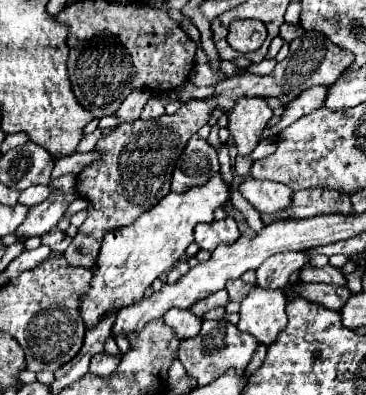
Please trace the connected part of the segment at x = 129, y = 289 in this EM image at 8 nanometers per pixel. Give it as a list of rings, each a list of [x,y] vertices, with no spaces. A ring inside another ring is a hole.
[[[214,175],[206,185],[190,189],[186,193],[168,193],[158,205],[154,205],[150,211],[142,213],[134,223],[118,227],[110,233],[104,235],[102,245],[100,245],[100,253],[96,257],[96,265],[92,267],[92,281],[90,281],[90,289],[86,293],[80,295],[80,317],[86,325],[86,329],[94,329],[106,315],[116,313],[118,309],[138,301],[144,297],[144,291],[152,285],[152,281],[156,277],[160,277],[162,273],[170,271],[176,261],[184,255],[186,247],[194,241],[194,227],[198,223],[212,223],[214,217],[214,209],[224,205],[228,199],[228,187],[222,181],[220,175]]]

